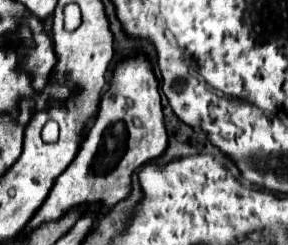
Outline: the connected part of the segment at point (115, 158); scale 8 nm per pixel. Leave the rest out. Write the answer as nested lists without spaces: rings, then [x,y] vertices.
[[[133,53],[123,59],[113,69],[113,77],[109,89],[101,95],[99,113],[87,133],[85,143],[79,147],[77,157],[71,165],[57,177],[55,185],[51,187],[49,197],[33,215],[33,219],[23,229],[37,227],[43,221],[55,221],[65,211],[81,203],[103,203],[103,211],[99,217],[109,211],[117,201],[129,195],[131,173],[145,161],[159,157],[167,147],[167,131],[161,113],[161,99],[159,99],[159,83],[153,73],[151,61],[145,53]]]

